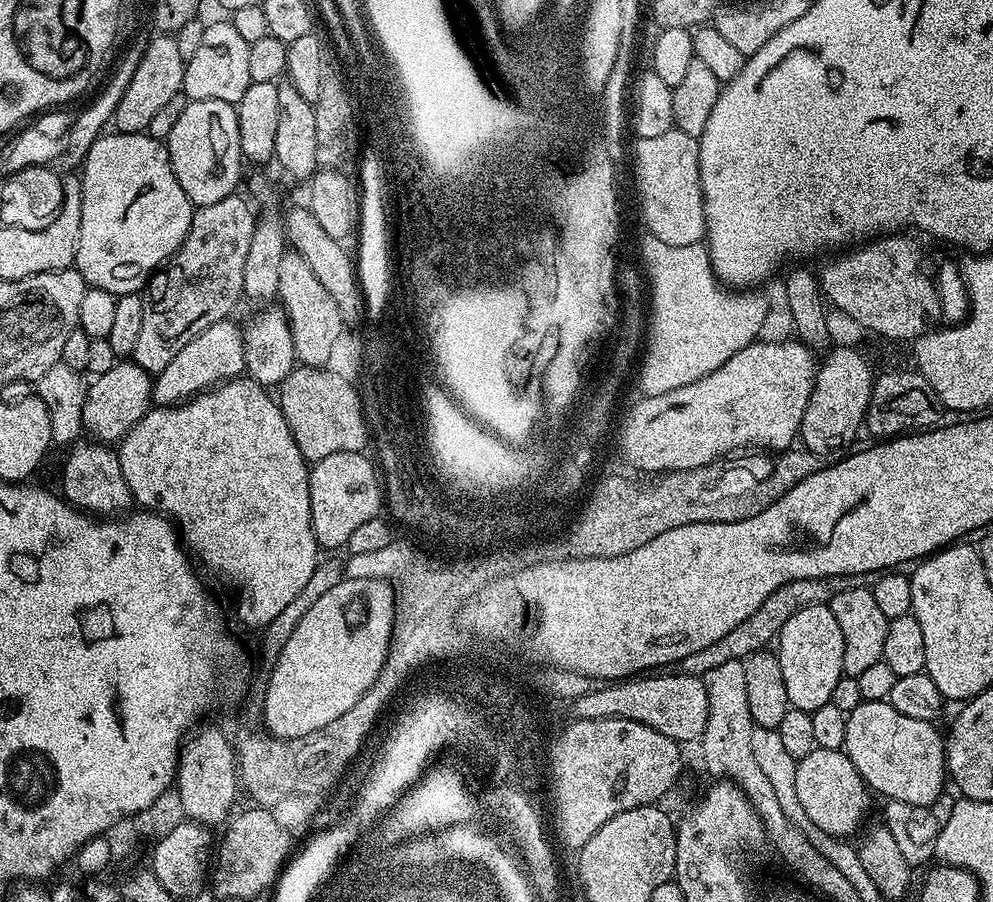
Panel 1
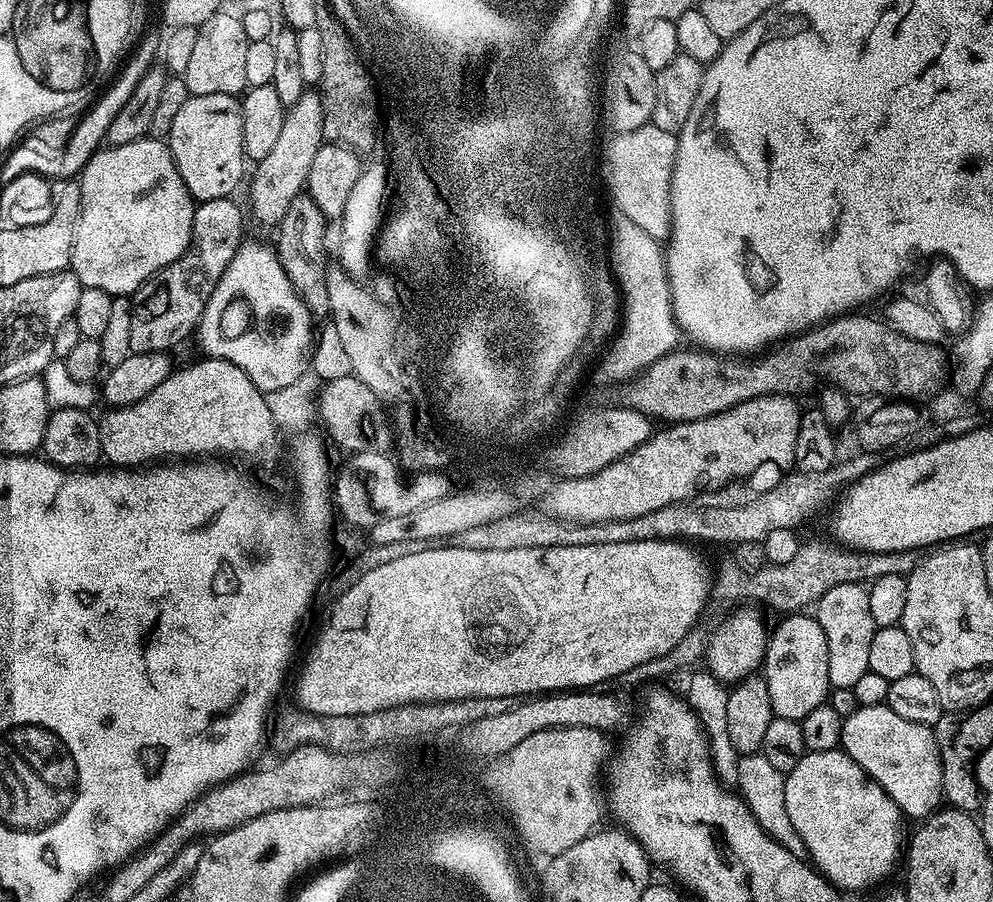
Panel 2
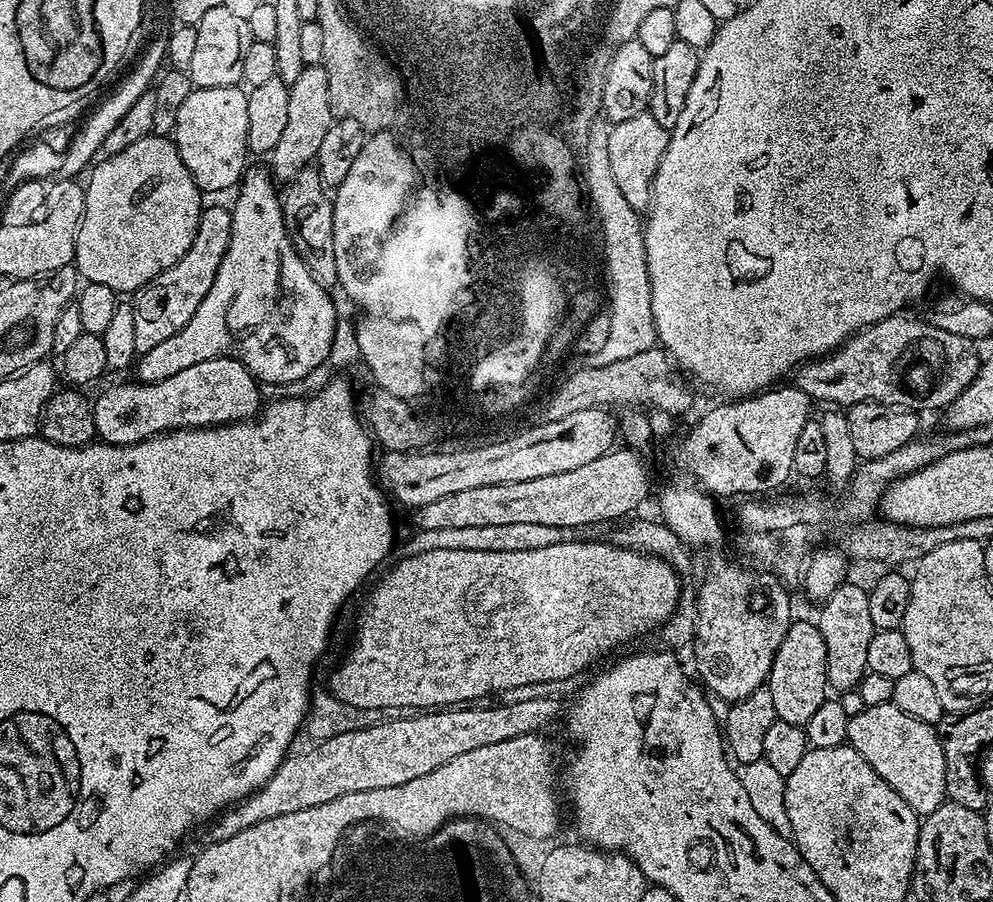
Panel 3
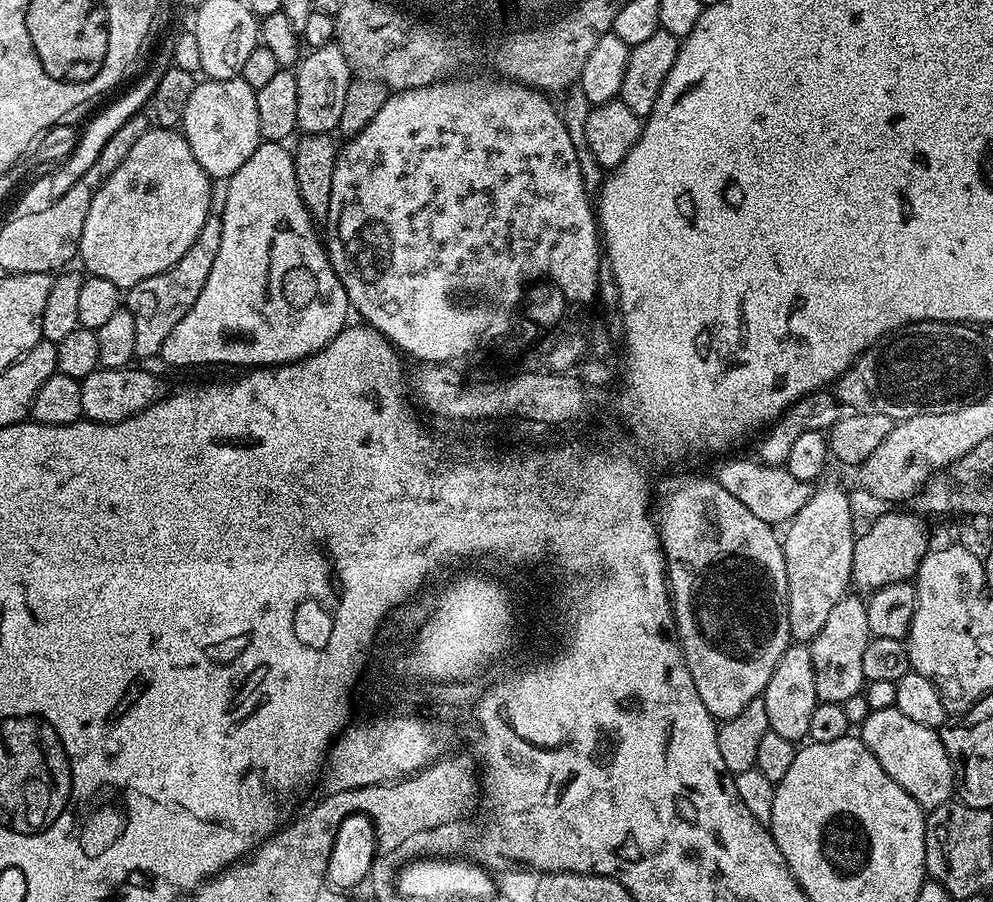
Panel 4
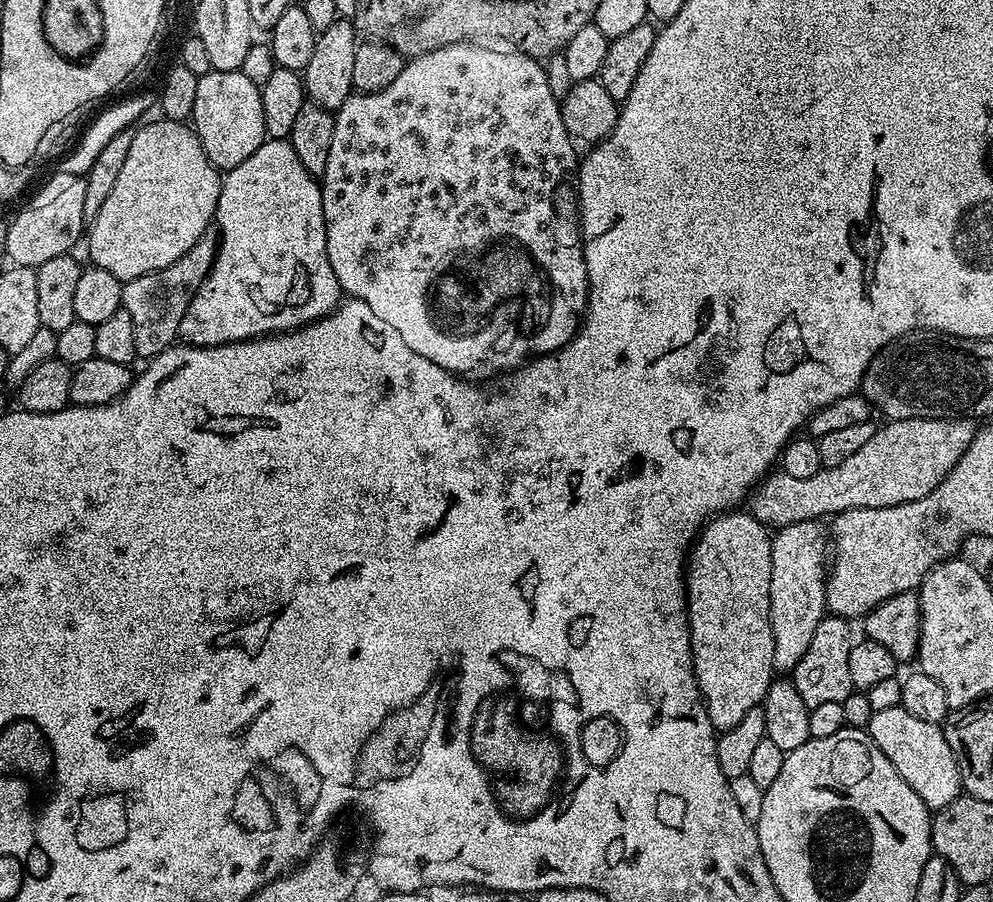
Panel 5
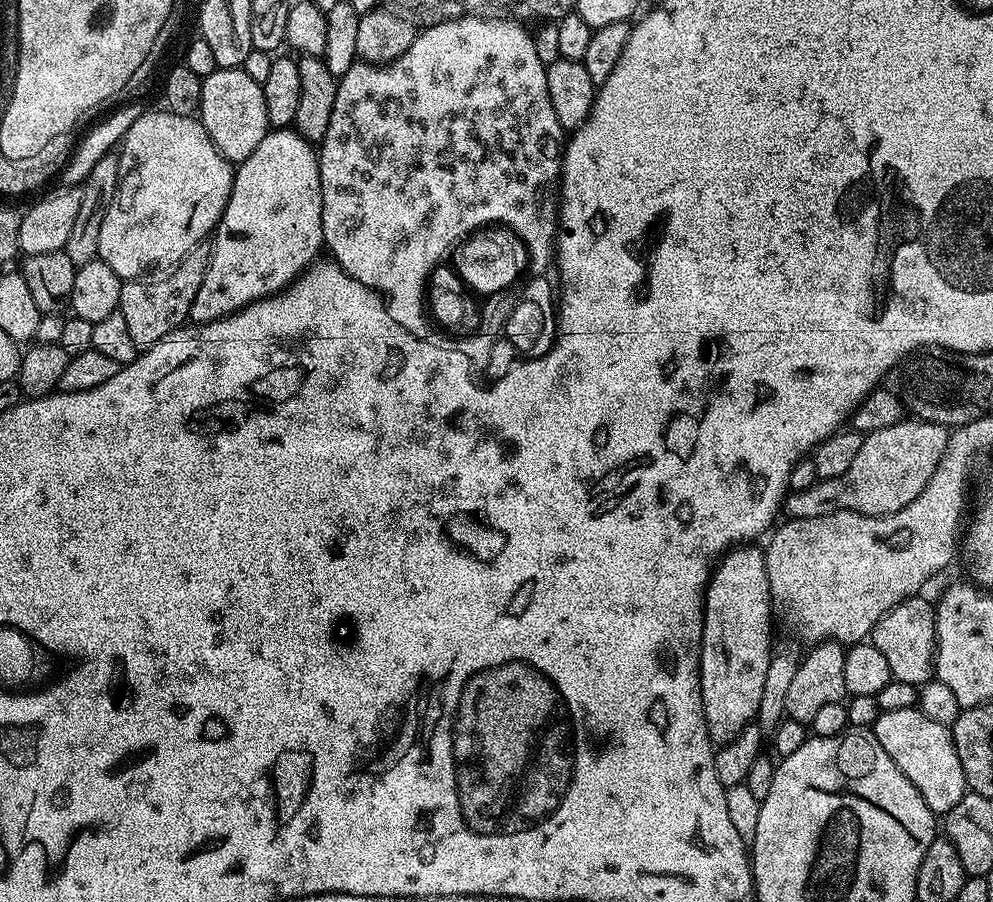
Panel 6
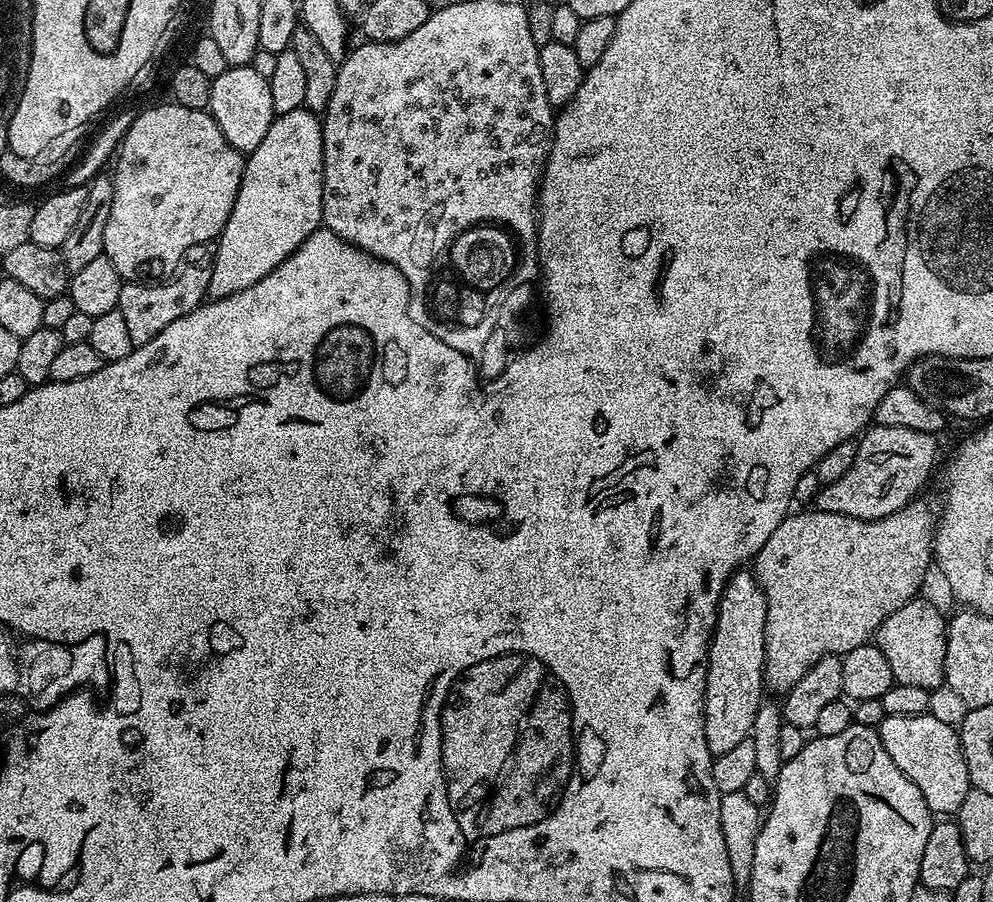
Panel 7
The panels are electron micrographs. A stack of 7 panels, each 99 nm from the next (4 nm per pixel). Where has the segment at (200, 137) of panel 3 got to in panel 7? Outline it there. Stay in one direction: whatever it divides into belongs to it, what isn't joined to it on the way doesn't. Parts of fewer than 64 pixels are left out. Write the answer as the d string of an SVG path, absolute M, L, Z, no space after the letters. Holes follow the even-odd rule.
M229 66L222 74L211 77L211 81L207 111L211 112L214 122L218 122L218 130L222 130L234 150L245 154L254 151L258 142L266 138L266 130L270 130L276 116L274 102L270 102L268 80L250 66Z

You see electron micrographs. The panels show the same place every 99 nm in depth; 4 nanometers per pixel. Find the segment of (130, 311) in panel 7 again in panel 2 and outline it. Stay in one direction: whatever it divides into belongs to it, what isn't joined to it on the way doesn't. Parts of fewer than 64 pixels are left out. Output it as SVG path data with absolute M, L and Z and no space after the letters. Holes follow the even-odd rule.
M214 198L213 200L202 200L197 203L194 210L194 222L192 223L192 237L188 243L188 248L181 254L181 256L174 262L170 262L170 266L166 266L162 270L158 270L141 288L131 297L132 301L132 317L130 318L130 346L133 352L166 352L171 353L172 348L176 348L188 335L195 333L200 326L200 319L206 310L208 299L214 294L214 290L218 286L218 282L222 278L222 274L226 274L226 270L230 266L234 254L240 248L240 245L245 243L246 236L244 236L244 216L246 220L246 212L235 204L235 199L232 198Z

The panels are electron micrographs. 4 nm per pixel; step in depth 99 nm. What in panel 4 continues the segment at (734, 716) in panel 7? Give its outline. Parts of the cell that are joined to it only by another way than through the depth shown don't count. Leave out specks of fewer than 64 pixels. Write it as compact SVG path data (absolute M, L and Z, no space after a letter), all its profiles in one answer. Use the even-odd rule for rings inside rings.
M715 478L708 482L694 482L694 486L698 488L698 490L694 490L696 492L696 496L694 496L696 506L694 508L700 508L700 510L696 510L696 512L690 510L690 512L700 514L700 516L682 516L682 510L676 510L676 508L682 508L682 506L676 506L682 500L678 491L672 500L674 506L663 506L659 510L658 531L660 546L664 549L666 579L672 598L672 613L676 619L676 634L680 641L680 648L684 651L686 666L690 670L690 678L694 678L694 686L698 686L698 695L706 705L706 710L710 710L710 714L716 717L717 721L723 722L734 718L734 714L740 713L750 702L763 697L766 686L770 682L770 674L774 674L774 666L778 666L778 662L782 662L782 654L786 654L789 644L793 643L787 610L786 560L783 558L782 540L777 529L773 525L762 522L762 518L750 514L750 510L746 510L746 506L742 506L742 502L738 502L738 498L733 498L727 490L722 490L722 486Z

